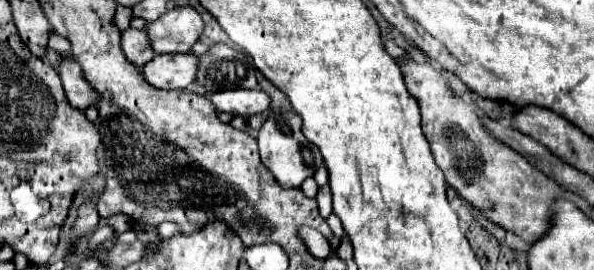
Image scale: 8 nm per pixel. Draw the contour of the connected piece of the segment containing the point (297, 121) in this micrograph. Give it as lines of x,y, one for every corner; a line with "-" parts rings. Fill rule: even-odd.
277,111
267,117
263,127
257,135
259,141
259,153
261,163
271,171
275,181
285,189
297,189
307,177
313,177
313,173
323,165
323,157
315,145
307,141
307,137
301,131
301,117
295,111

